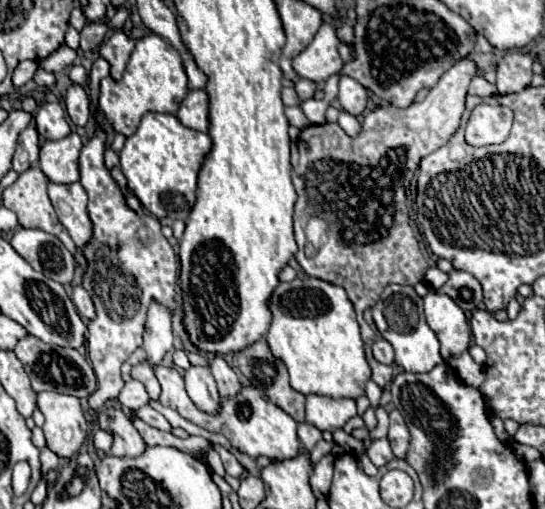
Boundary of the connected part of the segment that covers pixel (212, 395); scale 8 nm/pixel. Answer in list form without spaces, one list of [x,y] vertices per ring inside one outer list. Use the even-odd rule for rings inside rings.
[[[190,367],[184,375],[186,391],[192,403],[204,413],[218,413],[220,411],[220,395],[216,389],[216,381],[206,367]]]

